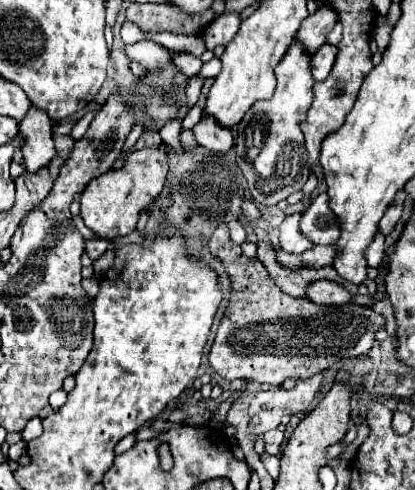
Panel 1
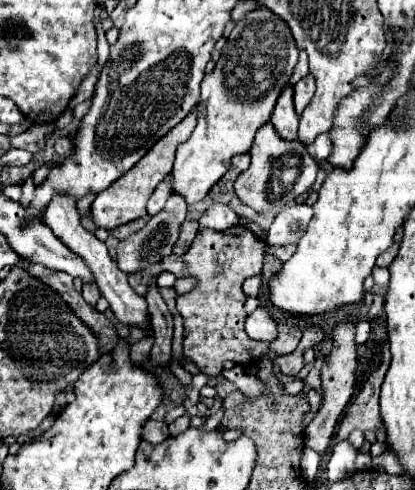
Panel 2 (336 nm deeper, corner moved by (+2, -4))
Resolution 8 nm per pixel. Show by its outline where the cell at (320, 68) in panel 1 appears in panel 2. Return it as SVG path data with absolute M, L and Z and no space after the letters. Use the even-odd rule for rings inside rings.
M312 74L304 76L300 82L294 84L294 108L296 108L296 112L304 110L304 106L310 102L314 90L316 90L316 82L314 82Z

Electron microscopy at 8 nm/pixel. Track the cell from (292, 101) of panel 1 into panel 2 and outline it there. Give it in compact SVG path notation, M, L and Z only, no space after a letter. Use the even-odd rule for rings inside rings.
M266 122L254 138L254 144L250 148L252 164L248 170L244 170L234 184L234 190L238 198L254 208L256 212L266 210L282 210L296 202L296 198L304 192L308 192L316 180L318 174L318 162L308 154L306 144L298 140L284 140L276 134L276 128L270 126L272 122Z

